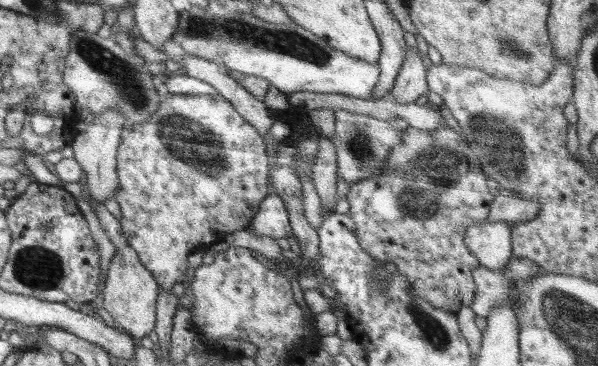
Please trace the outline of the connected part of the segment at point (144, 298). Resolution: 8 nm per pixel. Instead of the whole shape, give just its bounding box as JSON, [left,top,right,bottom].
[89,198,159,342]

